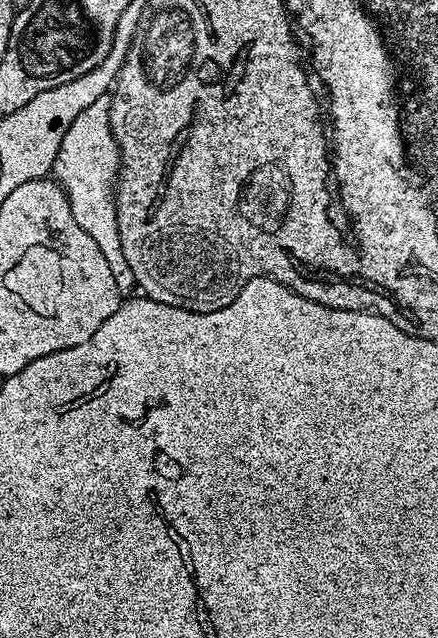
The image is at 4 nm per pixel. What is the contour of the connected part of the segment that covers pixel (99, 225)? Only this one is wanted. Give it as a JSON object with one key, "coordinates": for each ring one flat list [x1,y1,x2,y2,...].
{"coordinates":[[104,97,96,100,96,104,88,104,88,108,84,108,84,112,80,112,80,116,72,120,72,128,64,132,64,140,54,161,52,174,68,196,68,204,74,209,76,224,80,224,80,228,84,228,84,232,88,232,88,236,96,240,100,252,104,252,104,260,108,260,112,276,116,276,119,295,130,296,135,293,136,283,132,268,128,268,128,260,124,260,124,248,120,248,116,194,112,189,121,164,122,154,118,151,116,136,112,136,110,98]]}

